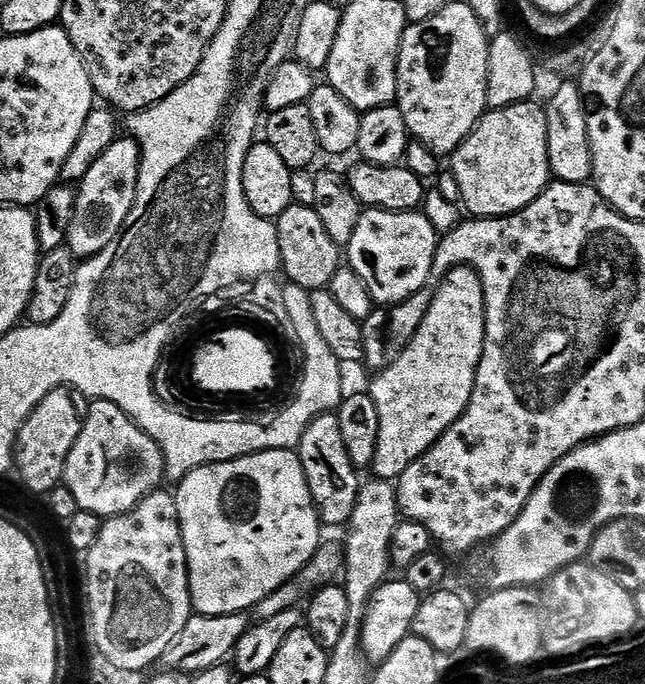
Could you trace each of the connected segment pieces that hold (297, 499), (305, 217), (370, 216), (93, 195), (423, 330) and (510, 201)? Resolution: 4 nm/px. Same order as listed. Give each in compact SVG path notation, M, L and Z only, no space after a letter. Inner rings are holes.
M267 448L264 452L255 452L253 456L242 456L237 460L222 461L220 464L204 464L201 468L188 472L183 480L179 481L177 488L180 489L175 489L174 495L188 559L188 581L190 582L192 606L199 615L220 616L245 613L247 610L255 609L256 604L262 602L262 598L266 598L271 592L281 588L286 581L299 577L301 570L308 564L308 559L316 553L316 549L322 543L322 535L320 536L322 521L316 513L316 503L312 501L308 476L304 473L304 463L293 449Z
M294 202L282 215L275 217L274 223L278 234L278 246L280 247L280 263L283 272L288 274L287 279L304 290L315 290L331 285L334 274L340 271L342 267L342 248L331 237L326 228L326 222L322 222L322 218L316 212L315 207L308 205L307 208L300 202Z
M372 206L360 213L358 226L346 245L346 260L374 289L379 303L395 306L431 281L437 243L436 227L423 211Z
M118 138L109 146L76 188L74 222L70 222L66 244L77 258L96 256L106 250L106 246L118 239L129 223L128 215L136 201L141 154L140 144L135 139L124 139Z
M457 266L451 268L450 271L444 275L442 283L435 285L432 299L428 301L428 309L422 318L422 322L418 326L418 330L414 334L414 338L396 357L394 357L388 367L381 368L375 373L376 381L370 385L372 397L378 406L378 450L372 459L371 471L375 473L379 479L389 482L399 481L400 475L406 470L406 466L410 466L423 452L428 452L434 446L434 442L438 442L438 438L441 434L464 413L472 397L474 386L476 385L478 366L480 365L482 354L484 353L484 336L487 333L488 318L484 311L484 283L480 279L480 273L471 266Z
M532 103L505 104L485 111L476 129L451 153L450 175L458 182L463 203L507 214L525 208L548 187L548 113Z

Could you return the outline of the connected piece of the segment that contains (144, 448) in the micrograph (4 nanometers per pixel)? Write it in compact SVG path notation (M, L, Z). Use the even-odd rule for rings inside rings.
M93 399L87 405L78 442L74 442L74 450L70 450L64 467L63 481L67 487L93 509L116 510L123 500L143 498L159 489L163 480L166 480L166 469L160 443L112 399Z

